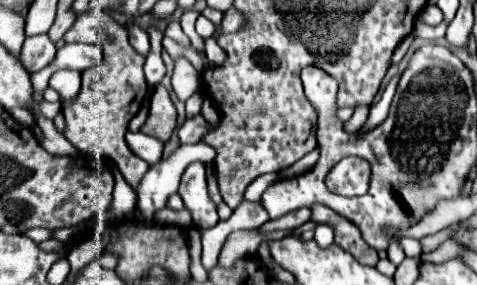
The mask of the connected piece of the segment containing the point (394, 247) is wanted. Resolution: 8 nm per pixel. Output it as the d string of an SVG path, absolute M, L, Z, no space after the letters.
M392 241L386 251L388 251L388 259L390 259L392 263L396 263L396 265L400 265L400 261L406 257L406 255L404 255L404 249L402 249L402 245L400 245L400 241Z

